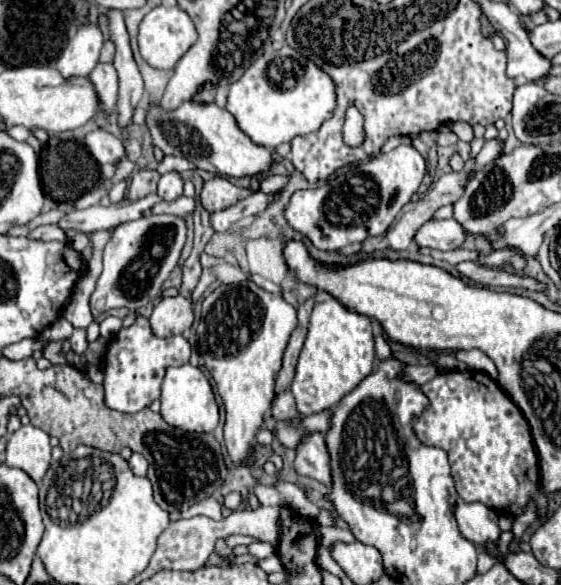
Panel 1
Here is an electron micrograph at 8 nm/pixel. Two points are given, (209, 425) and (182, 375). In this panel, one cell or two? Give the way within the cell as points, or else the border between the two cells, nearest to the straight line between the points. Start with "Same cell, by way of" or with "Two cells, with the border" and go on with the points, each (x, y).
Same cell, by way of (187, 403)

